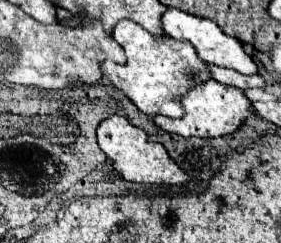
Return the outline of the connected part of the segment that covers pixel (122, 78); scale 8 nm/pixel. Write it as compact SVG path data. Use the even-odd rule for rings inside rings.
M121 19L115 25L113 37L125 49L127 61L125 65L119 65L115 61L103 61L103 77L111 85L121 89L137 105L137 109L147 115L161 113L167 117L183 117L183 109L177 103L179 95L187 93L193 85L211 79L209 73L205 73L205 63L197 57L193 45L189 45L187 41L179 41L169 35L155 37L139 23L133 23L129 19Z

